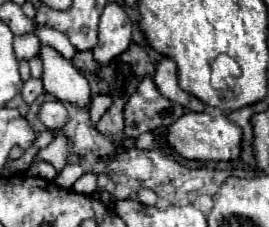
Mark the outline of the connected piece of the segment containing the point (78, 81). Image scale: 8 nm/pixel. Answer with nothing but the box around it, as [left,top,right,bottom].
[40,46,90,106]

